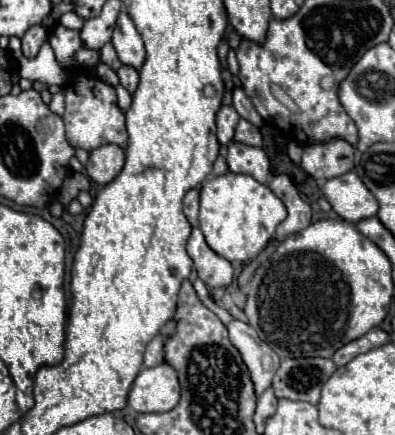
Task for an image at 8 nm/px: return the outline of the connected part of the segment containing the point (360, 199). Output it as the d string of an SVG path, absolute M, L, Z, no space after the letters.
M355 172L327 180L321 192L333 210L351 224L377 216L377 198L373 198Z

